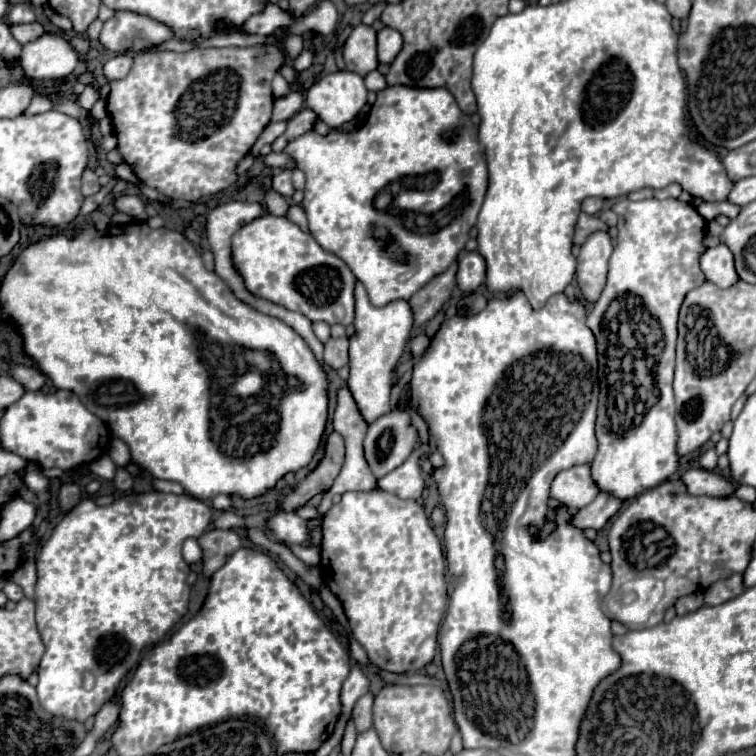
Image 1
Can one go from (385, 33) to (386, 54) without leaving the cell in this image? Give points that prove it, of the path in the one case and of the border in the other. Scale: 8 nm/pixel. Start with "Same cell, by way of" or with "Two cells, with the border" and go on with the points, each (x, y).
Same cell, by way of (383, 42)

